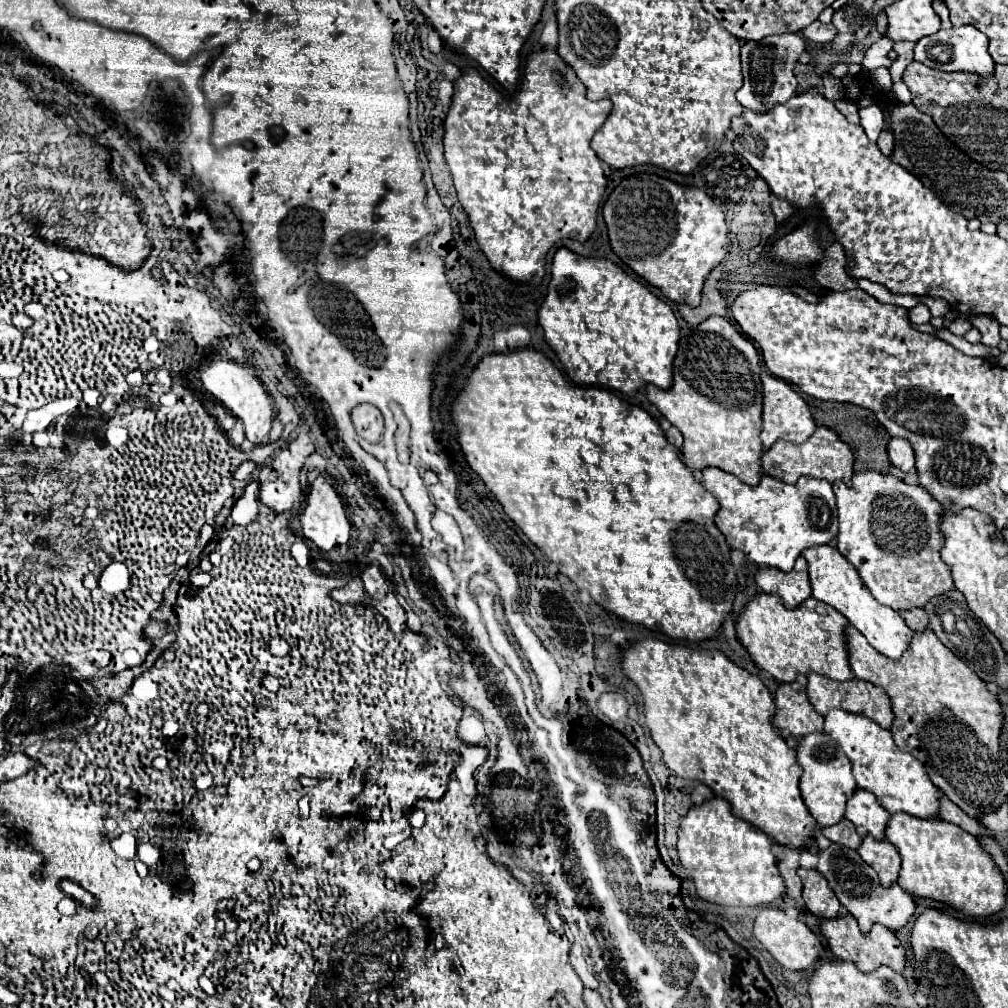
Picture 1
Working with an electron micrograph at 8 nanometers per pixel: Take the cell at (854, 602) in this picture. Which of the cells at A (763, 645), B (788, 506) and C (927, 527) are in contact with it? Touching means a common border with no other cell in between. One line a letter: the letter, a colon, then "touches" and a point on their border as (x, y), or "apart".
A: touches (832, 607)
B: touches (814, 546)
C: touches (863, 581)

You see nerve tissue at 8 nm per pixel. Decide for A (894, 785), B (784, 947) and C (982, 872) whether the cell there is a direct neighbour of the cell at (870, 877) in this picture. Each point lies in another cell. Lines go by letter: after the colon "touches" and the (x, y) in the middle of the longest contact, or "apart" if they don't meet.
A: apart
B: apart
C: touches (904, 890)

